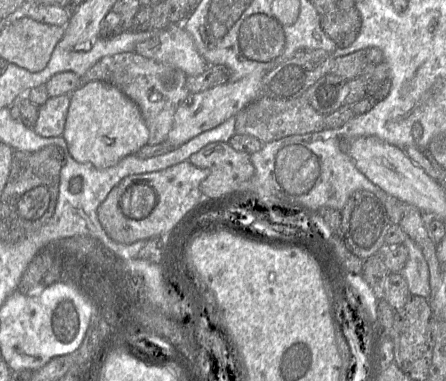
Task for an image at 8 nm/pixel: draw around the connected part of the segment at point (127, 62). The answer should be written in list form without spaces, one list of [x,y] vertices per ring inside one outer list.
[[[134,51],[103,57],[80,78],[81,84],[95,80],[112,84],[134,101],[149,130],[149,145],[167,140],[176,110],[191,96],[186,86],[187,75],[181,69],[148,59]]]

